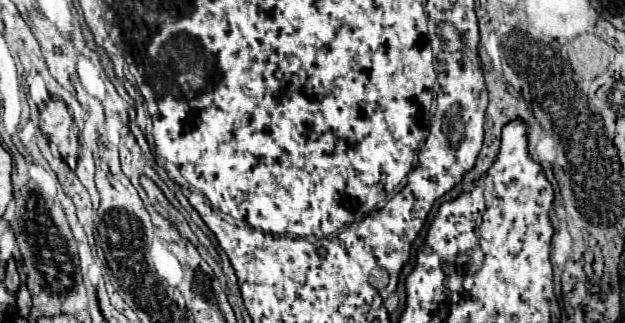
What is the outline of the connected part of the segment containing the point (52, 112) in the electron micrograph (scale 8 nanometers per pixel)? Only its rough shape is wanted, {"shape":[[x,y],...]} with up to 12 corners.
{"shape":[[60,100],[40,112],[40,130],[66,160],[78,156],[78,126]]}

